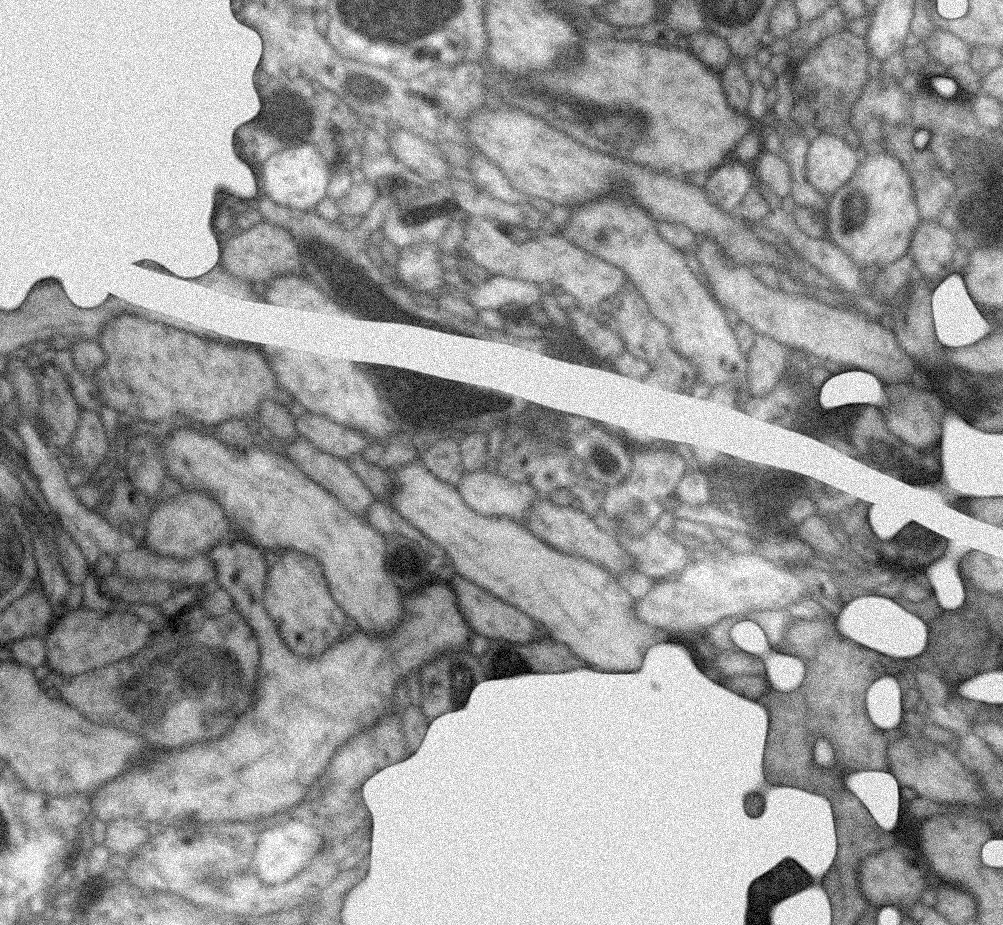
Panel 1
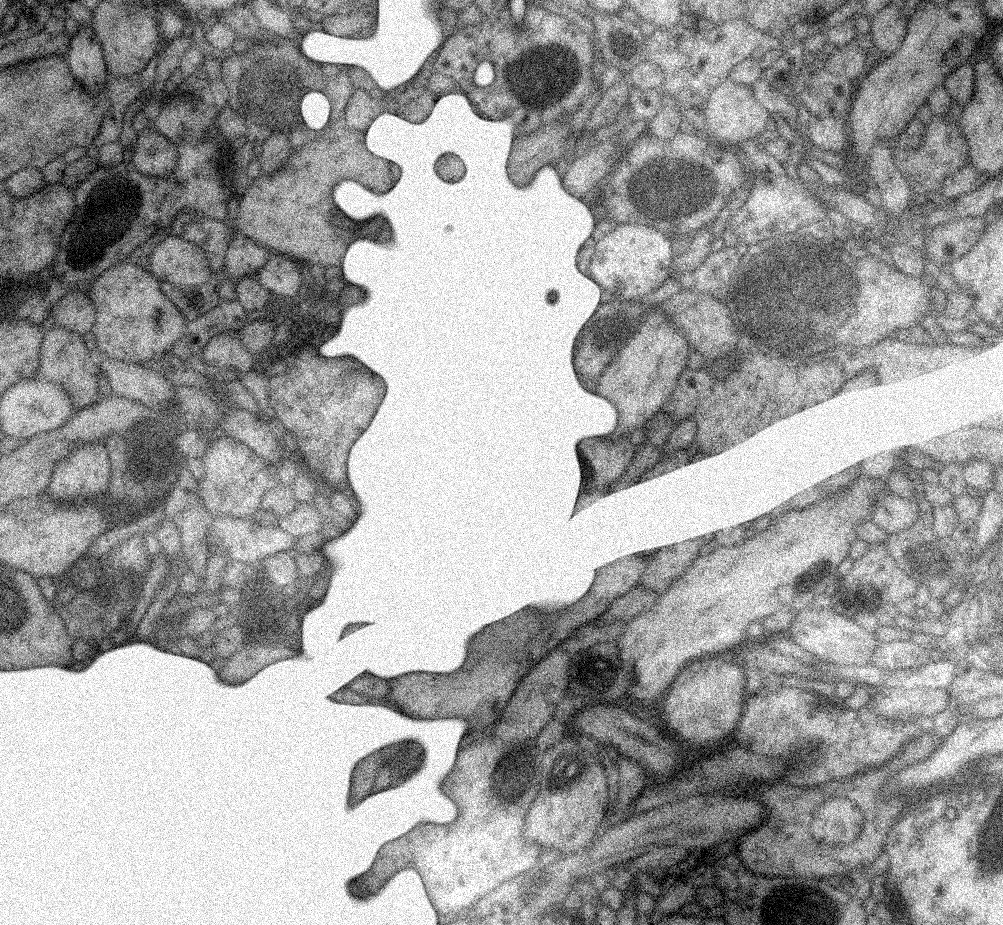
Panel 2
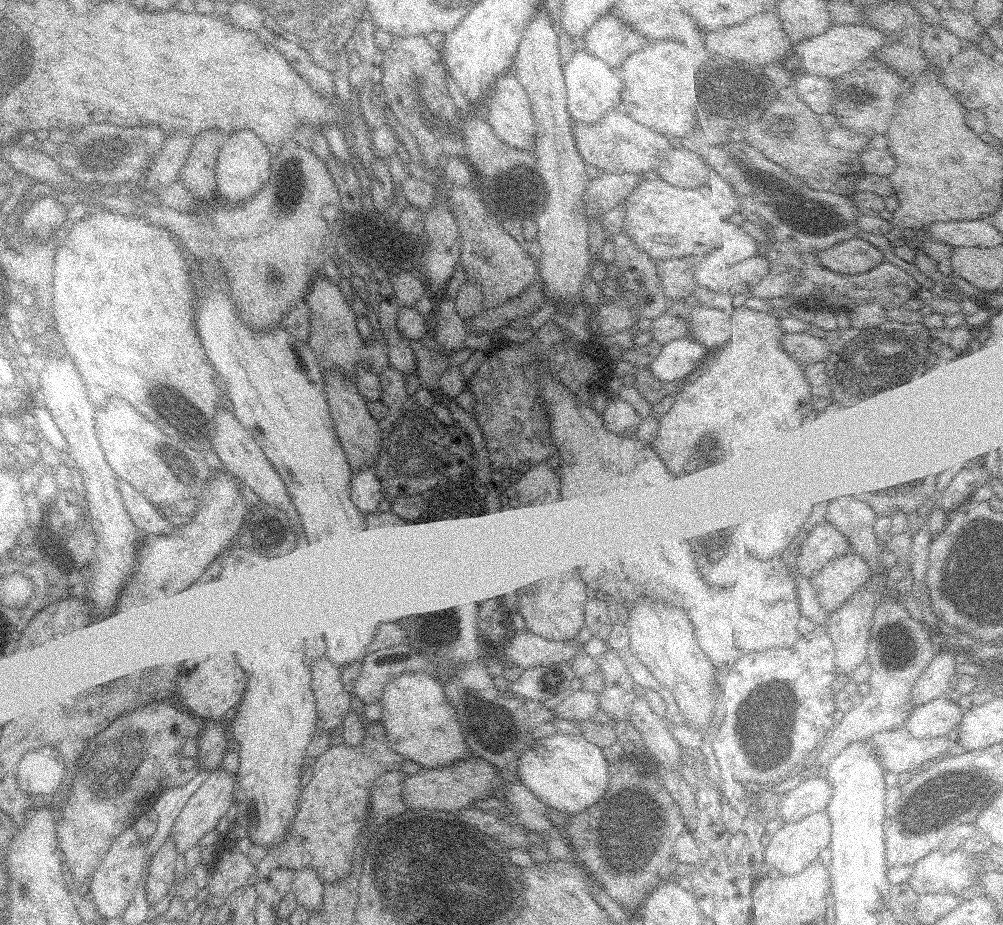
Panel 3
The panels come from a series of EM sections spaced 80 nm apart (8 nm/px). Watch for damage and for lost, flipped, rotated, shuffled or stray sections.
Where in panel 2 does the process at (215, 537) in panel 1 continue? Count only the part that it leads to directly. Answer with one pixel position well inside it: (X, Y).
(836, 639)

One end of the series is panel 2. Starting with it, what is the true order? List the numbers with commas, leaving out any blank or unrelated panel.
2, 3, 1

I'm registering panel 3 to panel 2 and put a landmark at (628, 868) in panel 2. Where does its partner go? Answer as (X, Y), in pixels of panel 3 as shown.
(77, 491)

